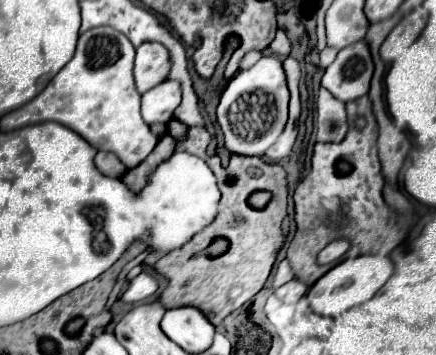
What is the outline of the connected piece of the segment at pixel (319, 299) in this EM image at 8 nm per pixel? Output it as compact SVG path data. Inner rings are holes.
M357 256L347 258L339 262L335 268L331 268L325 276L321 276L307 292L309 306L315 314L321 316L337 316L357 304L367 302L375 296L375 292L389 280L393 274L393 262L389 256Z

